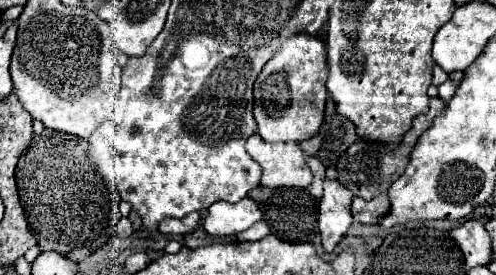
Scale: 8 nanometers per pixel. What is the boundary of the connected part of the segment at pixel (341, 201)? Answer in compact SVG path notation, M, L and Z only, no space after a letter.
M336 179L324 181L324 197L320 201L320 217L318 217L318 231L322 235L324 251L332 251L342 235L348 233L352 223L350 203L354 195L346 191Z

